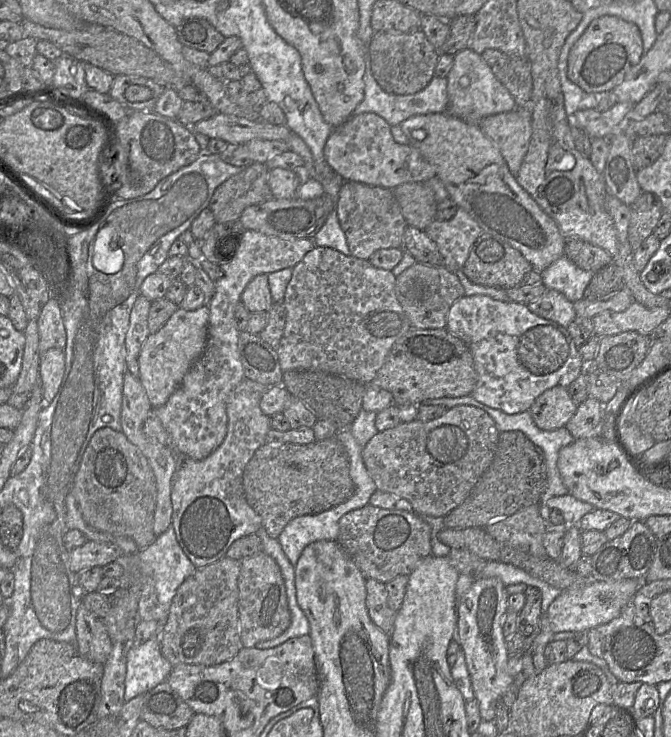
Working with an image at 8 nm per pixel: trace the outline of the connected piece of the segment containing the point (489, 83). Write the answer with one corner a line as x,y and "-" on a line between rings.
466,48
453,57
453,67
447,77
448,114
467,122
480,122
485,117
513,111
518,107
513,96
497,79
481,54

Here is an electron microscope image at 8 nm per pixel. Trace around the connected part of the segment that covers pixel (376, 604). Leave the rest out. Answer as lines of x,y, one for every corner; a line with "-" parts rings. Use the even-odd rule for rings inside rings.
368,578
365,580
366,586
366,607
370,619
386,635
390,636
397,611
388,605
388,593
385,584

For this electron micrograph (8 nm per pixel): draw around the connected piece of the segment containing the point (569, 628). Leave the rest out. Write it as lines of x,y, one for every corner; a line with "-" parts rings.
623,579
615,582
591,581
569,588
550,604
547,615
551,630
556,633
587,633
590,629
606,624
618,617
622,608
642,586
641,579

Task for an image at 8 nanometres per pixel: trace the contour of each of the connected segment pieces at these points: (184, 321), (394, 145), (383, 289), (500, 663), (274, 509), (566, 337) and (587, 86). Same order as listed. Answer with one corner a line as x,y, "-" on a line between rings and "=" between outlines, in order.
208,305
195,310
179,307
161,329
148,336
140,357
139,379
153,408
168,401
193,363
203,353
208,338
209,313
=
371,112
351,116
329,135
324,156
328,165
345,181
393,190
407,182
426,182
437,177
436,170
410,144
395,142
391,126
379,115
=
315,246
293,267
292,276
286,287
282,302
286,309
286,323
276,352
283,372
289,370
316,370
342,376
359,383
370,384
379,369
383,366
395,342
412,328
409,319
397,299
396,277
392,271
376,268
369,260
360,259
352,255
345,255
330,247
=
497,577
478,578
458,600
457,633
470,675
474,698
479,703
481,719
494,721
495,702
508,691
514,677
507,672
509,655
503,635
503,618
507,614
506,586
=
336,437
309,444
264,444
256,450
243,473
243,490
250,507
259,515
267,534
277,539
294,518
314,515
347,501
355,491
349,473
350,463
343,445
=
464,295
450,307
446,329
463,340
471,350
476,371
472,397
506,414
528,411
543,392
556,386
567,388
586,370
579,347
567,328
532,313
523,303
499,301
486,295
=
602,16
589,24
570,50
567,75
586,92
611,92
622,82
630,69
639,63
643,55
643,41
636,24
616,16

